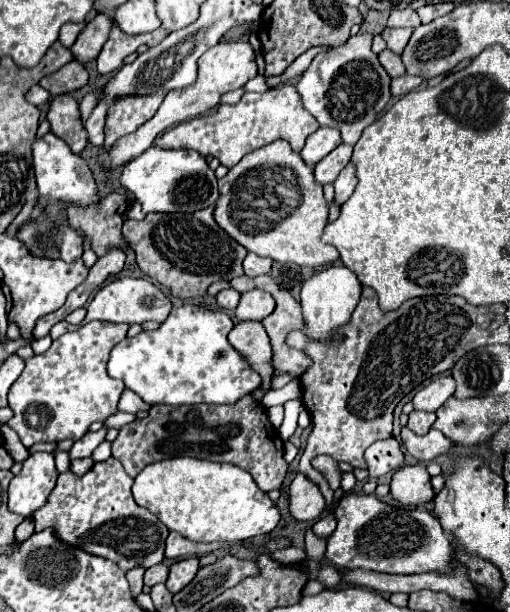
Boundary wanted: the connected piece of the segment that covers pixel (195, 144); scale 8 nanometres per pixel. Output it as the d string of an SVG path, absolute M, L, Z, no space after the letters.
M284 84L278 88L272 88L272 92L256 94L256 92L246 92L244 98L234 104L222 104L220 110L216 110L210 116L200 116L188 122L182 122L174 128L168 128L162 132L154 144L160 148L190 148L196 150L198 154L218 158L220 164L226 168L232 168L234 164L240 162L246 154L252 150L258 150L274 140L286 140L296 152L300 152L306 144L306 138L316 132L320 126L316 124L316 118L310 116L308 110L300 104L300 94L296 92L294 84Z

